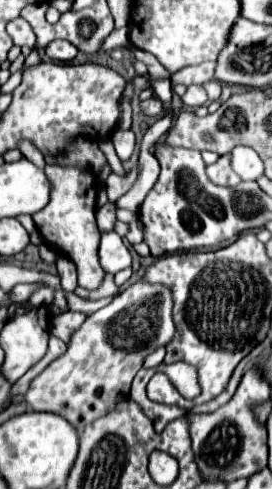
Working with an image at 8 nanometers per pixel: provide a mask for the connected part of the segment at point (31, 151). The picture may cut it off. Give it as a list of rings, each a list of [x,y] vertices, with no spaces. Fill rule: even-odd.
[[[24,141],[24,143],[18,145],[18,149],[22,151],[24,157],[30,157],[30,159],[34,161],[34,165],[38,165],[38,169],[44,169],[44,157],[42,157],[42,153],[40,153],[34,145],[28,145],[28,143]]]

